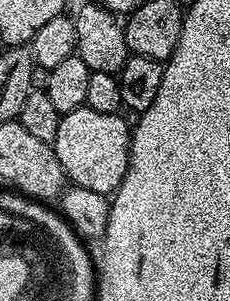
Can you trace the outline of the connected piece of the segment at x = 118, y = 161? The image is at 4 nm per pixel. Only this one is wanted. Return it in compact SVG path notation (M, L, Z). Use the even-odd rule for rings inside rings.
M87 104L61 117L54 145L71 185L90 188L90 192L105 196L116 193L128 171L130 149L130 126L122 119L120 114L98 112Z

